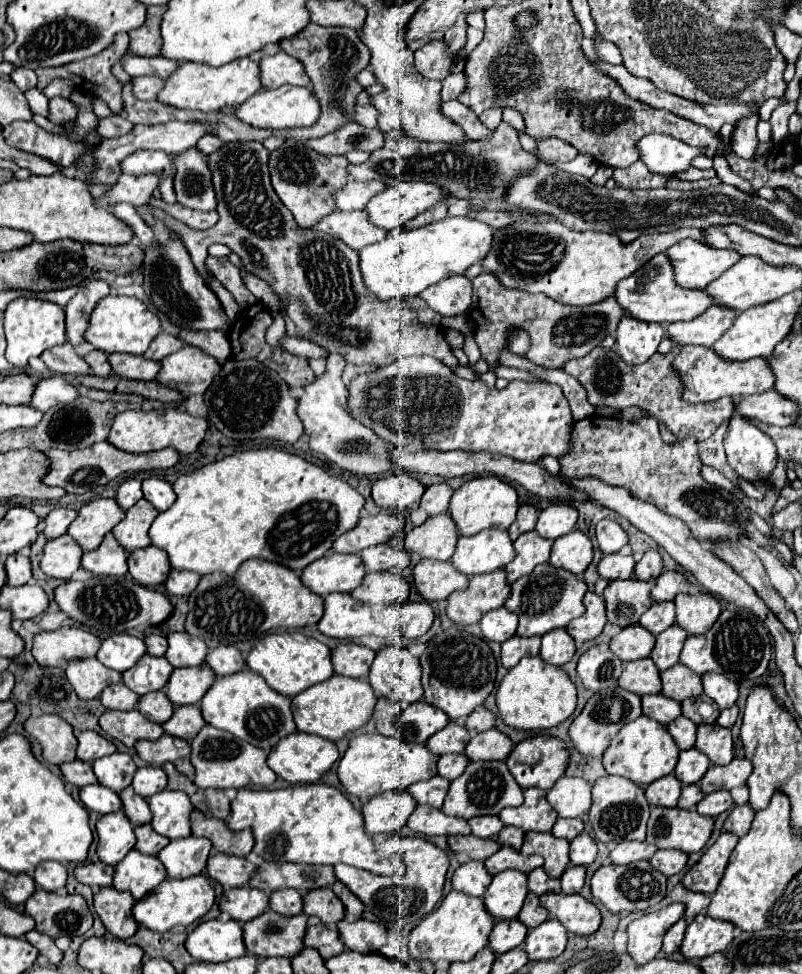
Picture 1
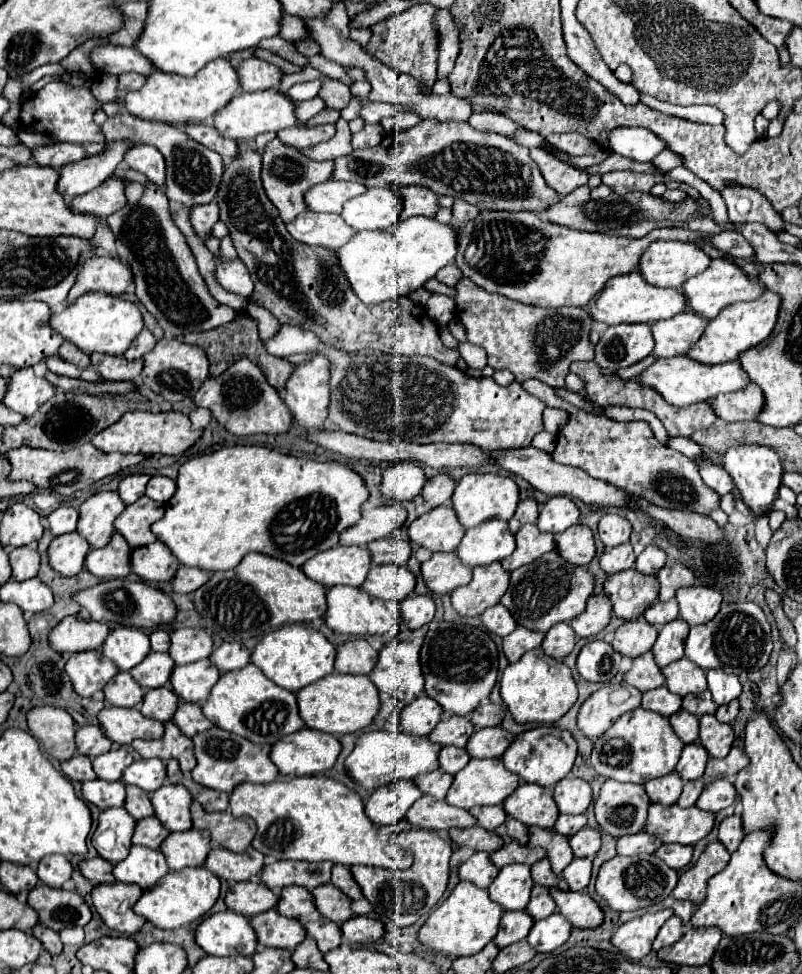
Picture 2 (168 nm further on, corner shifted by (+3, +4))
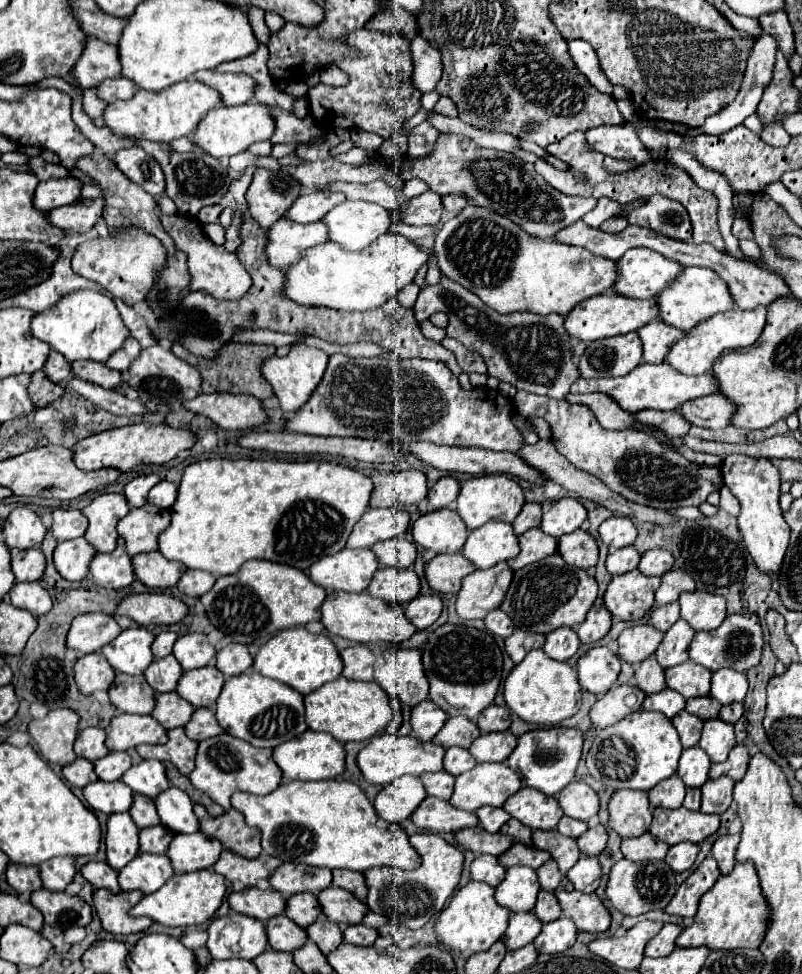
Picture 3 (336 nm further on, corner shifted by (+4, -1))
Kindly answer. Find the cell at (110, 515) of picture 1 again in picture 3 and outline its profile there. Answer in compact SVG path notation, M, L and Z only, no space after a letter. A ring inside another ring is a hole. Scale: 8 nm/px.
M105 493L91 501L81 513L89 519L89 527L85 531L85 539L99 551L111 553L117 543L117 521L129 513L129 503L119 493Z

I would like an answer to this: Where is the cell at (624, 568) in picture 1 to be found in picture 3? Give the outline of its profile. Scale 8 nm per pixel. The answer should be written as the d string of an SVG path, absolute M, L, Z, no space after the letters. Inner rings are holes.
M631 545L631 547L623 547L623 549L617 549L617 551L611 551L609 557L607 557L607 571L611 575L623 575L623 573L629 573L633 569L637 569L639 565L639 553L637 549Z

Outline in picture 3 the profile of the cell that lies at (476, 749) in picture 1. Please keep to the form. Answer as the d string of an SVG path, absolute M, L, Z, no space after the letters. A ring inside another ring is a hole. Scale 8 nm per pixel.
M511 731L501 733L481 733L473 745L469 747L469 753L475 757L475 761L505 761L517 745L517 737Z

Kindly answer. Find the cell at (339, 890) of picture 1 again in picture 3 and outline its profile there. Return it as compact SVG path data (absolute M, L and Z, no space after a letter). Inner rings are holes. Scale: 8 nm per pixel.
M333 869L333 885L353 893L359 901L365 901L367 897L367 885L363 873L353 873L349 869Z

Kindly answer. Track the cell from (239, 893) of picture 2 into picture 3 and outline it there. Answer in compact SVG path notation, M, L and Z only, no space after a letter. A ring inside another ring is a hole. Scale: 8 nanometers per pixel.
M245 887L239 893L229 895L229 907L235 913L249 915L261 921L267 921L285 911L285 899L281 893L273 889L259 889L259 887Z

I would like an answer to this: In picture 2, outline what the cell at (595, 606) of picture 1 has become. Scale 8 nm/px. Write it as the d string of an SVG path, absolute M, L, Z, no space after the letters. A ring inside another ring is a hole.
M594 594L594 596L590 596L586 610L580 616L570 620L570 626L574 628L576 636L592 638L608 626L610 618L612 618L612 604L610 604L608 596Z

